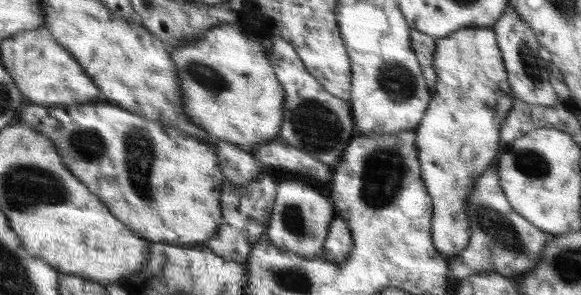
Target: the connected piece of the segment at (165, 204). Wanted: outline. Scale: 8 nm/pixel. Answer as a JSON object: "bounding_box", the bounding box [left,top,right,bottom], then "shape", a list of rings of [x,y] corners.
{"bounding_box":[16,99,225,246],"shape":[[[103,99],[80,106],[40,106],[28,102],[20,108],[16,122],[32,125],[50,136],[70,172],[101,198],[117,220],[149,242],[197,246],[216,238],[222,225],[221,191],[225,181],[218,166],[218,152],[210,144],[186,136],[176,126],[146,120]]]}

